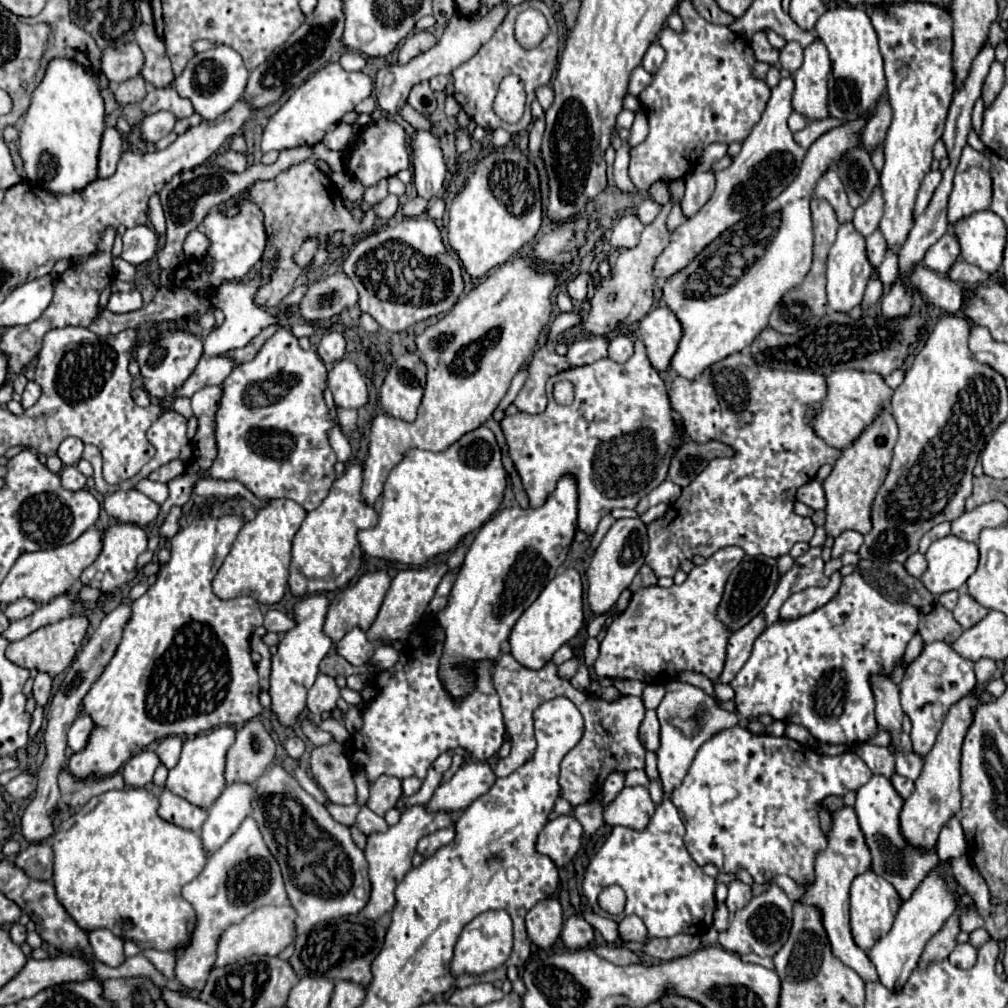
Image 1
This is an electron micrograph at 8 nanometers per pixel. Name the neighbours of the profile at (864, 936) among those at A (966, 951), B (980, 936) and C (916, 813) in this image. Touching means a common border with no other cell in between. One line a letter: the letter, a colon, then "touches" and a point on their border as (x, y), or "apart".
A: apart
B: apart
C: apart

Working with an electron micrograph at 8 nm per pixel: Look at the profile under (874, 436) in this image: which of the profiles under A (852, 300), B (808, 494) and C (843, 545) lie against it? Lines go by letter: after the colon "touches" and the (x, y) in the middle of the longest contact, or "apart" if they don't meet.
A: apart
B: touches (825, 496)
C: touches (850, 529)

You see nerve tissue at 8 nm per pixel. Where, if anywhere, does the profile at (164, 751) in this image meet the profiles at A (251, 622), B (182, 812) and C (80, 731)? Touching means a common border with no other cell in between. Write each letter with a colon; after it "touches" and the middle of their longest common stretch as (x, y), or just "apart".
A: touches (168, 736)
B: apart
C: apart

